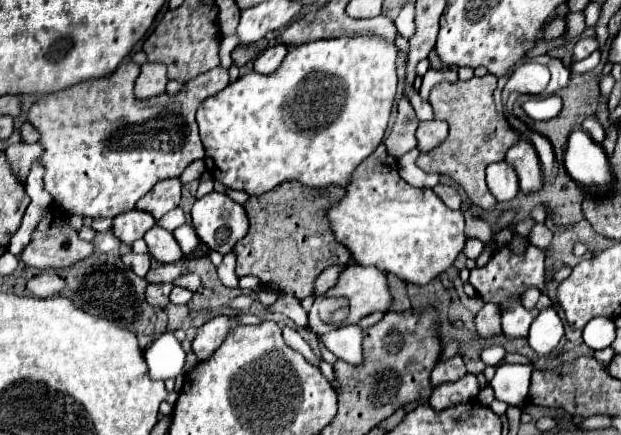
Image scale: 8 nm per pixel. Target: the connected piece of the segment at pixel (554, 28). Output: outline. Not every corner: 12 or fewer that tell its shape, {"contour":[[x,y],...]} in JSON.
{"contour":[[553,18],[545,30],[545,42],[561,38],[565,20]]}

